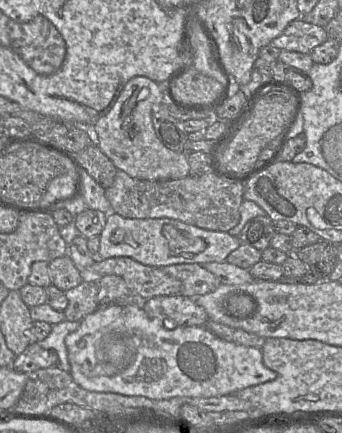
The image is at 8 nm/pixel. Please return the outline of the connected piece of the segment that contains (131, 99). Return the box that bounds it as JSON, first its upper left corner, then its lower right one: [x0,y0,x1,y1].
[94,76,190,180]

